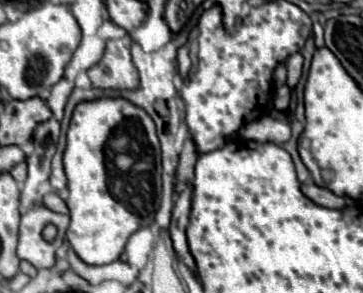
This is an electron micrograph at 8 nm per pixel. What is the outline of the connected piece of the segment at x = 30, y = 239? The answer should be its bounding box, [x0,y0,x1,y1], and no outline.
[17,203,69,269]

